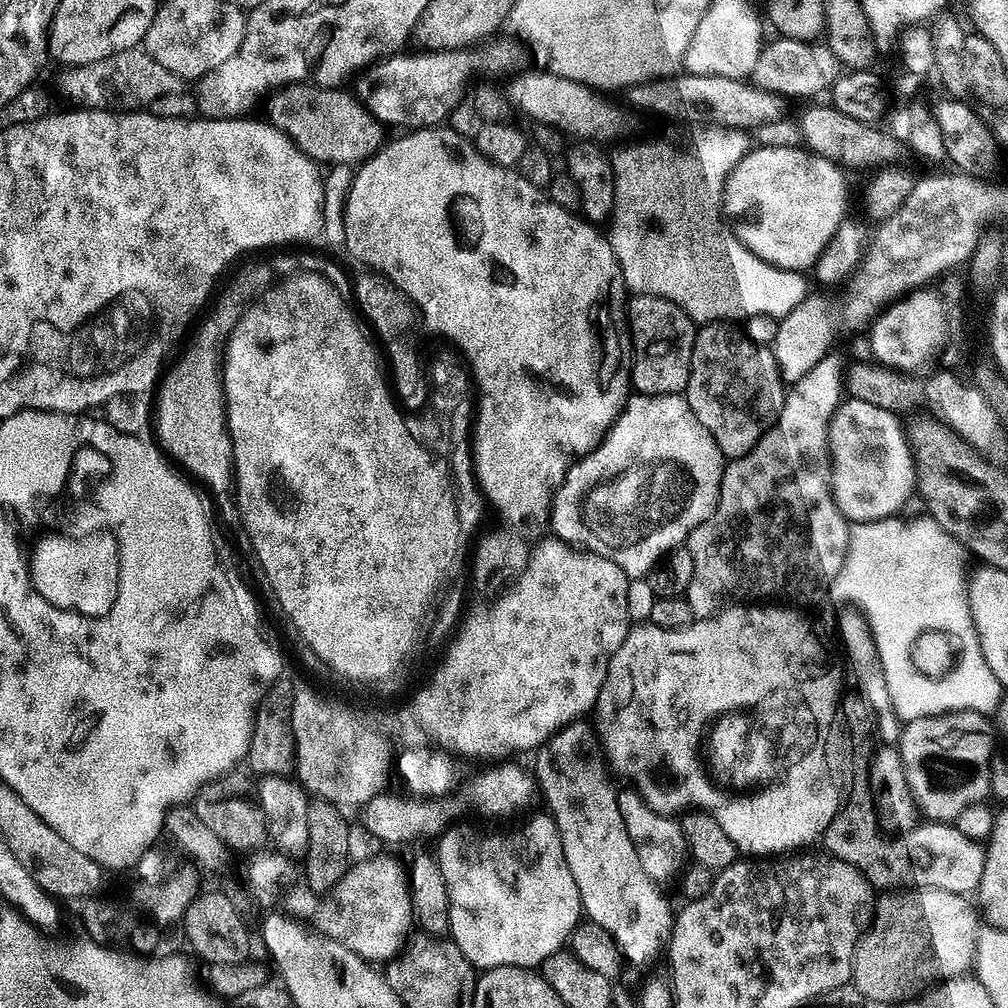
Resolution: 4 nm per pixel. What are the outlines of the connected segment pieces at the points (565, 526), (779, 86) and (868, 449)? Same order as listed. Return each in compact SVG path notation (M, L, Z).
M629 395L624 401L624 411L609 428L604 439L585 456L579 457L569 467L564 480L552 493L552 515L550 528L555 539L565 541L585 552L592 552L595 556L606 558L614 562L630 578L647 577L648 573L657 567L660 556L667 557L673 550L681 547L677 540L658 540L658 536L648 540L622 540L622 514L628 512L628 504L632 502L632 496L640 494L698 494L704 500L705 518L716 508L720 483L726 457L722 450L718 450L718 442L698 422L694 410L690 410L687 399L683 395L675 396L641 396Z
M780 36L776 40L769 39L764 45L763 51L759 54L757 65L754 66L750 77L751 83L757 84L767 92L777 92L779 96L791 98L791 96L812 96L808 98L820 98L834 86L834 82L842 75L842 65L828 48L827 43L816 40L795 40Z
M851 398L841 403L840 409L832 419L830 429L830 447L832 450L832 494L836 505L850 522L865 524L875 520L884 520L888 516L903 513L908 499L914 496L918 488L916 476L916 458L909 433L900 425L901 417L891 410L882 410L870 402Z

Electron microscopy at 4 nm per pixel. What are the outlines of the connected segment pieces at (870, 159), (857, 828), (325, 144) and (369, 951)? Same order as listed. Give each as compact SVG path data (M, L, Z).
M812 102L809 108L800 112L796 120L796 128L800 131L803 147L810 152L840 165L845 170L851 168L870 168L874 164L888 164L899 161L900 144L886 136L876 124L858 122L858 118L850 118L842 114L842 110L833 108L828 102Z
M860 694L845 695L838 705L839 715L852 735L852 789L836 809L836 816L822 837L823 851L850 862L877 890L933 888L950 890L950 894L968 896L982 882L984 848L966 838L948 822L920 822L915 828L889 834L876 819L872 795L868 789L868 761L874 751L874 725L871 707Z
M315 82L286 84L267 97L267 123L286 134L306 155L321 166L359 165L385 143L385 125L375 120L351 91L321 88Z
M387 854L352 864L338 886L320 903L315 927L369 962L387 962L397 955L407 939L408 927L414 924L405 871Z

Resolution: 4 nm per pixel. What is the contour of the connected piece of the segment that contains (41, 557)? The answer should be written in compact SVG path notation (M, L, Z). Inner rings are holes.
M36 540L34 546L36 566L30 576L38 594L42 594L45 603L57 606L68 606L75 610L108 609L118 602L122 588L122 574L126 566L124 540Z

